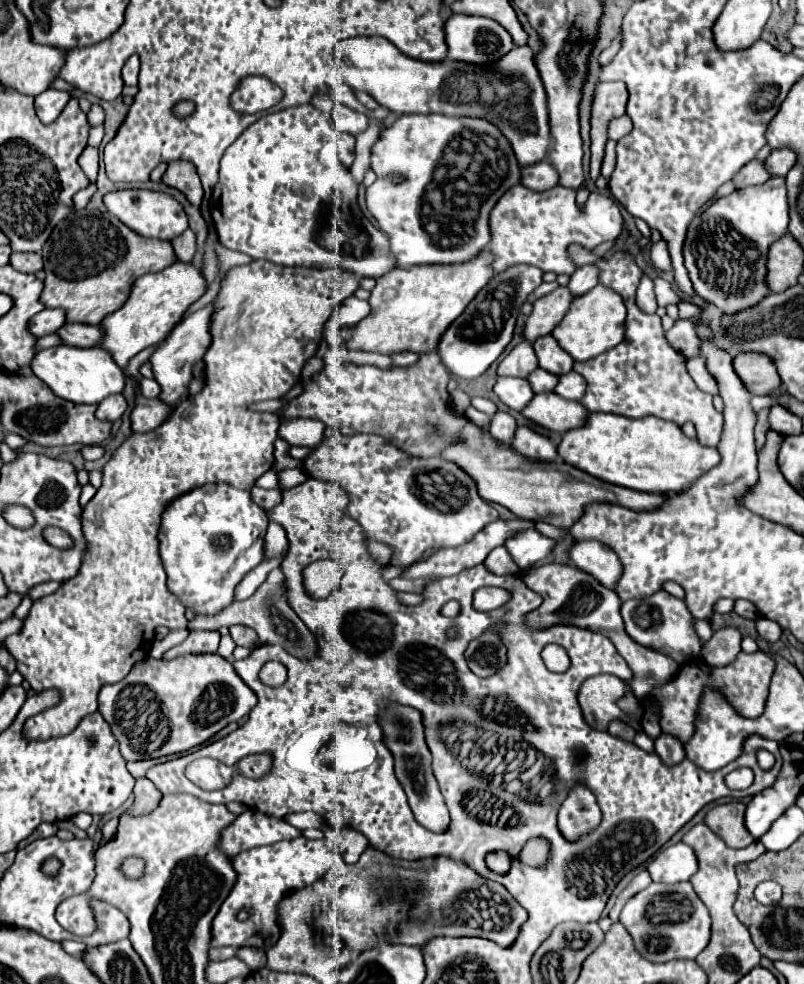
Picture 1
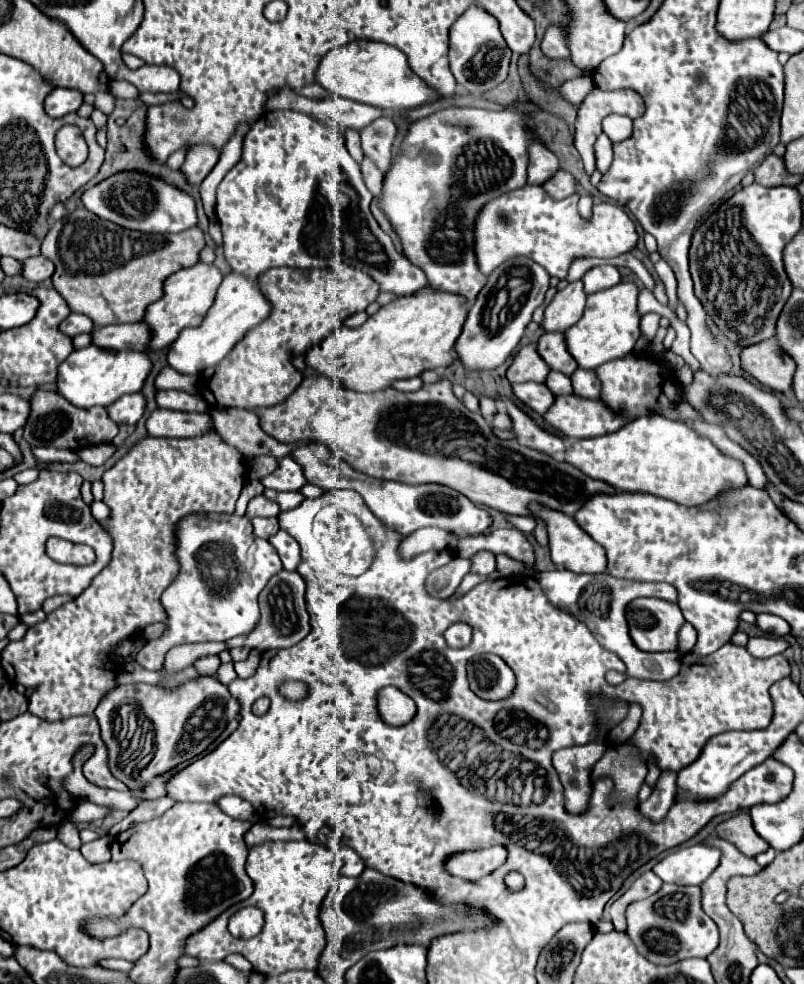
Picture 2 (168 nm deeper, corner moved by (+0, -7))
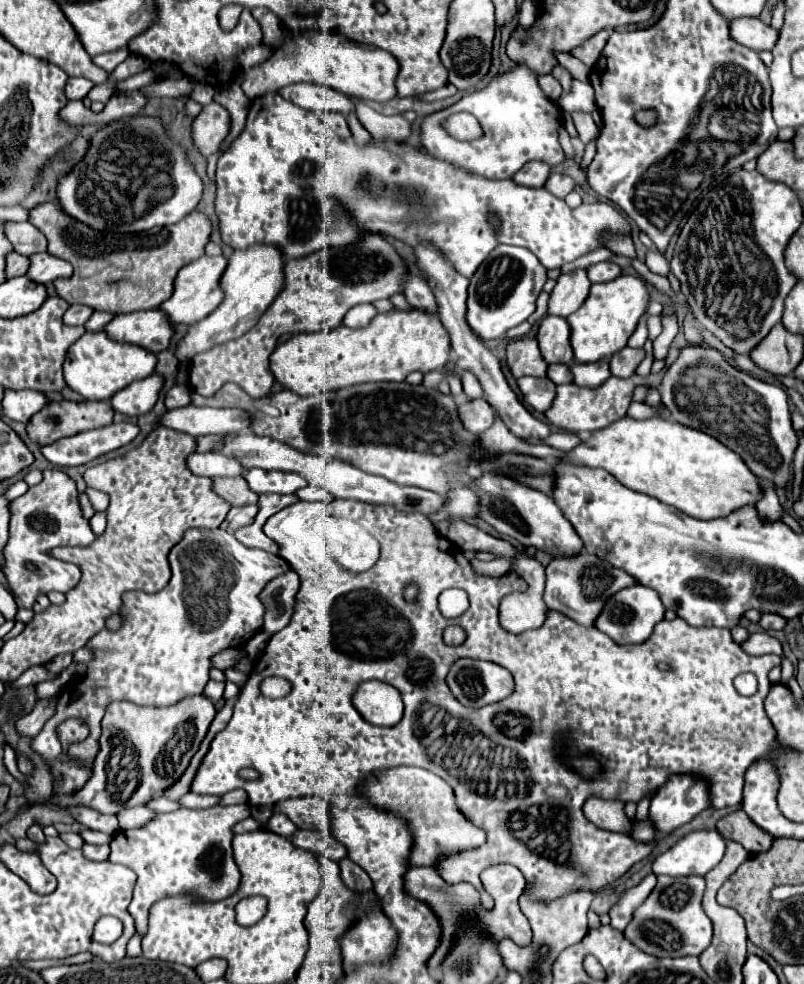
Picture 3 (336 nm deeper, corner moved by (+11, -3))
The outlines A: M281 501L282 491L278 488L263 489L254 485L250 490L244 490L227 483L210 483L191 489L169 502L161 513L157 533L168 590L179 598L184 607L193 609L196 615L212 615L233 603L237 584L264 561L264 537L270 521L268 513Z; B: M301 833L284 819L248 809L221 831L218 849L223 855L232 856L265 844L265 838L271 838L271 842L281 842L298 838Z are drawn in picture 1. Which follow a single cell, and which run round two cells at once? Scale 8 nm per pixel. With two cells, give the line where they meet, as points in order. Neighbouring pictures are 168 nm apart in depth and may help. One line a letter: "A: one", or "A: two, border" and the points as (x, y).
A: two, border (250, 490), (250, 497), (267, 513)
B: one

